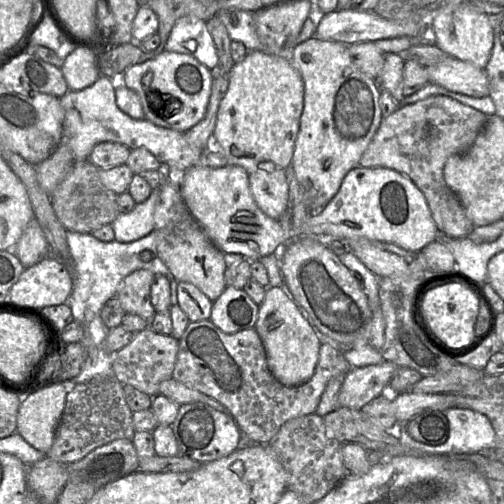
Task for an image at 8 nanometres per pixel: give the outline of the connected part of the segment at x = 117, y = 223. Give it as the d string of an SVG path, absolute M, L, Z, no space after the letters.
M158 188L142 203L135 204L129 213L120 213L111 223L115 241L127 243L136 241L154 229L153 214L158 199Z

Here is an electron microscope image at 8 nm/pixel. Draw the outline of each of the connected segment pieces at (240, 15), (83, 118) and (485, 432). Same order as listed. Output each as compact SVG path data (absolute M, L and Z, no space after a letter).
M224 9L217 14L231 41L242 42L248 51L263 51L254 27L254 12Z
M100 75L93 85L83 90L69 90L59 100L64 110L62 136L69 139L74 163L88 160L93 147L101 142L120 143L130 150L145 148L164 167L174 166L184 171L197 165L206 151L191 146L184 133L156 126L147 119L133 119L122 112L116 104L115 87L107 76Z
M450 408L447 409L444 414L449 424L449 436L443 444L431 446L414 440L406 430L406 423L398 423L394 431L404 447L432 455L473 454L494 451L496 435L486 415L468 408Z

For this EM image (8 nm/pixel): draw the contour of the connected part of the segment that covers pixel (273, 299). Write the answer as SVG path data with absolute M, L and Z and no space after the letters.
M282 287L266 288L265 297L259 305L255 330L265 348L268 368L279 383L287 387L299 386L313 376L319 359L319 337L300 313L294 298Z

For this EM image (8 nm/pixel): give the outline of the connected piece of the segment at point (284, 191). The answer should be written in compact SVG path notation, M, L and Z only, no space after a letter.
M271 162L261 163L255 172L249 174L249 185L258 207L267 216L278 220L288 207L289 186L285 170L277 168Z

